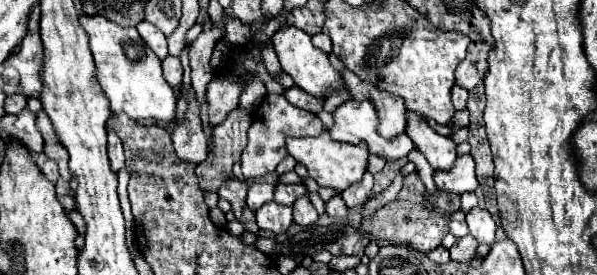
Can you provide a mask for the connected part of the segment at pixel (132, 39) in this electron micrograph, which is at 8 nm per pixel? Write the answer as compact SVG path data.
M80 16L82 28L90 34L90 50L96 64L96 80L110 102L112 112L124 112L132 120L156 118L172 122L176 118L176 94L162 76L160 58L142 42L136 28L120 28L102 16Z

